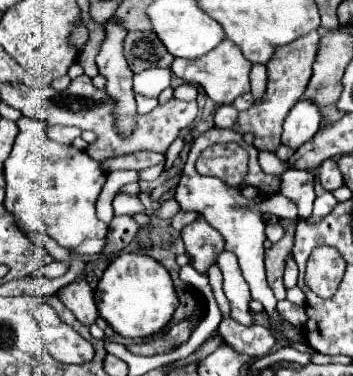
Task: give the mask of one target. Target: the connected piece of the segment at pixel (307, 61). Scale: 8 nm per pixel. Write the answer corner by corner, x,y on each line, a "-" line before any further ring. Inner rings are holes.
312,31
304,37
298,37
296,41
276,49
272,59
266,63
266,67
268,67
268,89
266,89
264,99
260,103
252,105
248,111
242,111
238,115
238,123
236,123
234,131
252,133
254,135
254,147
258,151
262,151
262,149
276,151
278,149
284,117
298,103
298,99
304,95
304,89
306,89
306,85
312,77
312,65
314,65
316,53
318,53
318,39
320,39
318,33

